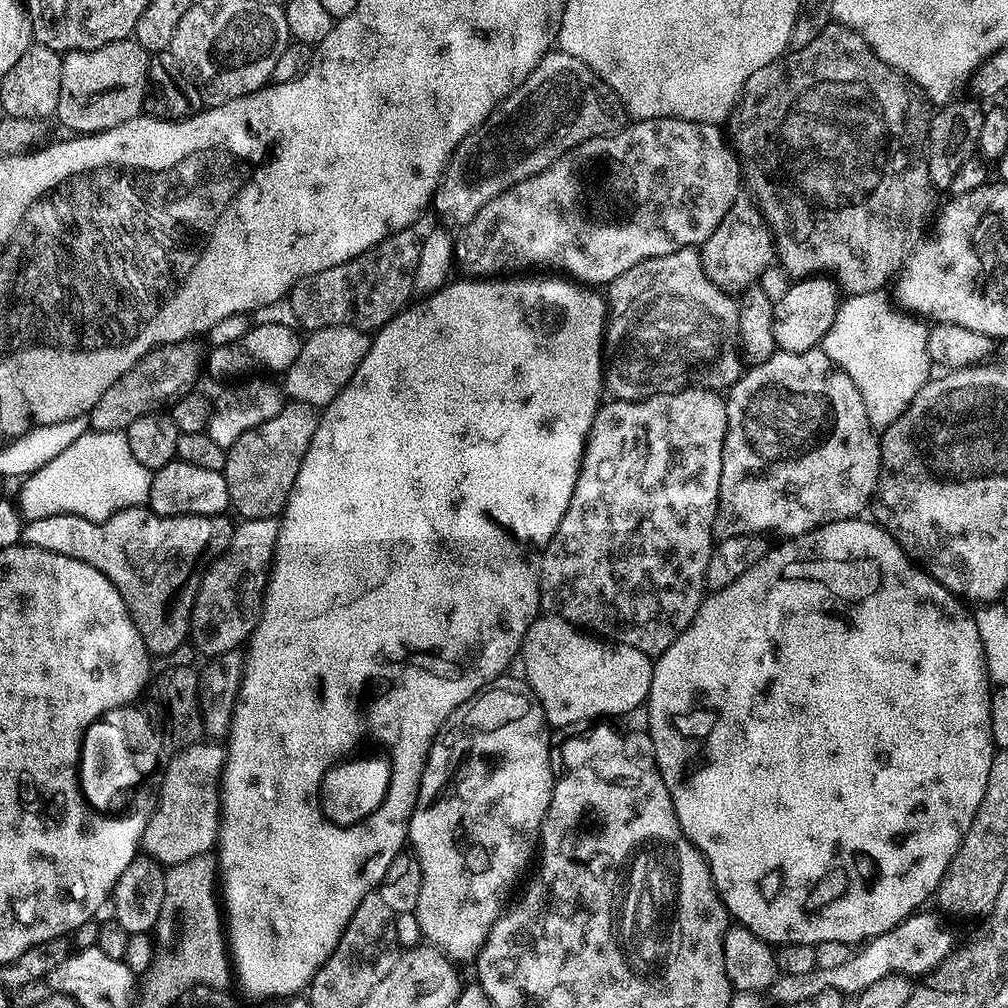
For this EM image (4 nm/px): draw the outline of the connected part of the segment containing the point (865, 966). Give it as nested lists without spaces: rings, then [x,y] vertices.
[[[920,910],[907,916],[901,924],[894,926],[886,934],[867,941],[857,951],[861,951],[857,956],[856,953],[849,954],[842,966],[834,966],[831,970],[816,967],[806,974],[777,975],[770,989],[773,1002],[790,1006],[794,1002],[815,1001],[816,996],[822,994],[822,990],[831,988],[838,989],[845,997],[852,998],[891,972],[909,978],[923,978],[935,972],[937,966],[954,951],[951,934],[940,925],[941,917],[936,916],[931,916],[928,910]]]

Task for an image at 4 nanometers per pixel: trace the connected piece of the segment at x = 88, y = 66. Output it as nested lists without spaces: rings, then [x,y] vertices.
[[[129,38],[98,46],[94,50],[63,53],[61,62],[61,96],[55,113],[72,134],[107,132],[122,122],[141,115],[148,95],[149,53]]]

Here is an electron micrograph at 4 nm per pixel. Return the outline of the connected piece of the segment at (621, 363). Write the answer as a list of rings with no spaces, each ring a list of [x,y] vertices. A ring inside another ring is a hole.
[[[696,248],[638,262],[607,285],[604,386],[613,400],[644,400],[663,392],[681,392],[689,386],[727,390],[742,375],[739,342],[740,305],[706,278]]]

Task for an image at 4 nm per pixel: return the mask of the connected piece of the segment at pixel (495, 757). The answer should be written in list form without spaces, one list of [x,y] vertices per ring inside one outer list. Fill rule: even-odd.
[[[492,686],[487,690],[468,700],[458,710],[454,710],[452,717],[445,722],[440,730],[440,735],[432,744],[432,749],[428,755],[428,761],[422,774],[420,783],[420,793],[416,799],[416,809],[412,812],[412,817],[408,820],[408,840],[411,851],[418,858],[422,866],[422,894],[418,894],[418,906],[415,916],[420,927],[421,937],[429,945],[435,946],[444,953],[445,956],[453,958],[455,961],[468,960],[475,961],[481,946],[486,942],[492,924],[500,917],[506,905],[509,903],[508,895],[512,892],[512,887],[516,884],[516,879],[528,868],[528,863],[533,863],[538,852],[540,843],[540,831],[546,818],[546,810],[550,806],[552,797],[552,786],[554,775],[552,776],[552,746],[550,743],[550,725],[544,719],[544,707],[536,700],[535,696],[527,691],[515,692],[512,688],[500,688]]]

